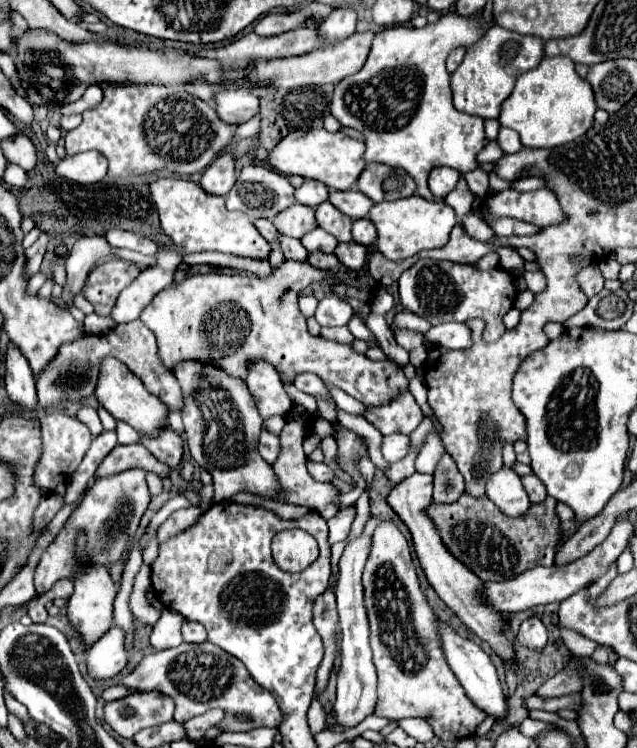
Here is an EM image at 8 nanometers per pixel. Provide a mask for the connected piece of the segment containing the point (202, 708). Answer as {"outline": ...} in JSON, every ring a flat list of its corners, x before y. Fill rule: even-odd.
{"outline":[[207,641,199,643,199,645,181,643,175,649,147,653,143,657,143,661,137,665,137,669,131,675,123,677,121,683,127,685,127,687,135,687,139,691,153,691,155,689,155,691,159,691,163,695,169,695,175,701,175,721,179,721,179,723,183,723,187,719,193,719,197,715,203,715,209,709,223,709,227,713,227,717,231,721,229,731,251,731,251,729,257,729,257,727,279,727,279,723,283,719,273,695,253,681,253,677,245,669,245,665,239,659,231,657,229,653,221,651,217,645,211,645],[231,715,235,717,235,721,237,721,239,715,247,715,247,721,239,721,239,727,231,727,231,725,235,725]]}

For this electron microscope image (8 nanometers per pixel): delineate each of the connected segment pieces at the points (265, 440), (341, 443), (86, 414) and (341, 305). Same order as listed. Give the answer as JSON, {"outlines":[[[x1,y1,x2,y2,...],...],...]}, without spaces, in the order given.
{"outlines":[[[267,429,261,431,261,437,259,437,259,455,269,463,273,465,277,461,277,455,281,451,281,443,279,443,279,437,269,433]],[[340,426,338,429,338,455,342,469,354,480,355,487,342,499,338,498,341,508,354,505,364,490,364,477,358,467,366,450,367,442,349,429]],[[83,405,83,407,79,409,79,413,77,413,77,419,89,427,89,431,93,433,93,437,95,437,99,431,103,431,101,421,99,421,99,417,97,417,97,411,95,411,91,405]],[[325,297,319,301,315,319,321,327,343,327,353,317,353,309,339,297]]]}

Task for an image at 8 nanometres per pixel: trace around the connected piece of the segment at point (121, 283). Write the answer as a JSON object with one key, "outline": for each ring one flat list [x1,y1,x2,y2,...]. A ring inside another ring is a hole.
{"outline":[[111,259,107,263,97,265,83,287,83,295,91,305,95,307,97,315,109,315,119,293,133,283,133,279,139,275,139,267,133,263]]}

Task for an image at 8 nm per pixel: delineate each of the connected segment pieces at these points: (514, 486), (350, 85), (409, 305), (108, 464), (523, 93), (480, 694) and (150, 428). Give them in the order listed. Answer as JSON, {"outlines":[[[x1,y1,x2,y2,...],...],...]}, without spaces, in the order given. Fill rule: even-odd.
{"outlines":[[[503,467,499,473,493,473,487,479,487,497,505,513,505,515,525,515,529,511,531,501,521,485,521,477]],[[447,11,447,13,443,13,443,15,439,17,439,21,427,23,423,29,405,27,405,25,395,25,395,27,385,27,383,31,379,31,379,33,375,35,371,53,369,53,369,57,367,57,367,63,363,65,363,69,361,69,359,73,355,73,355,75,351,75,351,77,345,77,341,83,337,83,335,95,333,95,333,101,331,101,331,113,333,113,333,117,335,117,343,127,353,127,353,129,357,129,357,131,365,137,365,155,363,155,363,159,365,159,367,165,371,165,371,163,385,163,385,165,389,165,389,167,403,169,403,171,407,171,407,173,413,177,413,181,417,183,417,193,419,193,421,197,430,201,443,202,445,199,434,196,427,186,427,179,431,169,441,167,441,165,451,167,451,169,457,169,459,173,469,173,469,171,477,169,477,165,479,165,479,163,477,163,477,155,479,155,479,151,485,147,485,133,483,133,485,121,483,121,481,117,471,117,471,115,467,115,467,113,459,113,459,111,453,107,453,101,451,101,451,95,453,95,453,93,451,93,451,85,449,85,449,73,447,73,447,69,445,69,445,59,447,59,447,55,449,55,453,49,457,49,457,47,471,47,473,43,477,43,477,41,489,31,491,25,495,25,495,19,491,19,491,23,485,23,485,21,483,21,483,11,477,11,477,13,473,13,473,15,463,15,463,17,461,17,461,15,455,15,455,11]],[[419,259,399,277,399,297,407,311,417,313,431,325,439,325,443,321,467,321,479,317,485,321,483,329,485,343,495,343,505,333,503,315,513,307,517,293,519,291,515,277,501,267,479,271,469,263]],[[117,445,99,465,97,475,105,477,111,473,121,473,125,469,145,469,151,473,157,473,159,477,169,479,171,469,165,467,165,463,157,463,157,459,153,459,153,453,149,453,145,447,139,445]],[[557,55,543,61,525,75,517,77,517,85,509,99,501,105,499,123,519,133,523,147,557,147,581,137,591,125,597,103,593,103,593,87,575,71,575,63]],[[437,619,439,627,437,627,437,633,441,637,441,645,443,645,443,651,445,651,445,659,451,667,451,671,455,673,455,677,459,679,459,683,463,685,465,693,469,695,469,699,479,707,483,709,487,715,495,717,495,719,503,719,507,709,505,709,505,695,501,691,501,683,497,679,497,671,495,671,495,665,491,663,489,655,477,645,473,643,471,639,465,639,465,637,459,637,445,621]],[[111,357,101,359,101,375,99,375,99,381,97,381,95,397,97,397,99,405,105,407,115,419,121,419,121,421,129,423,141,435,155,437,157,429,167,425,167,409,165,409,165,405,155,395,147,393,143,383,117,359,111,359]]]}

